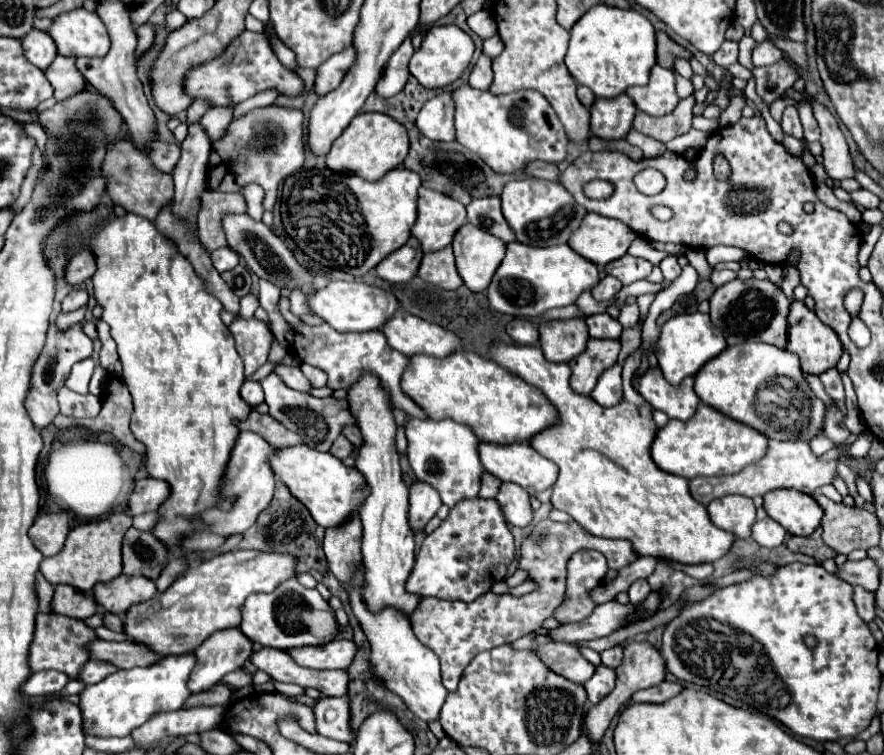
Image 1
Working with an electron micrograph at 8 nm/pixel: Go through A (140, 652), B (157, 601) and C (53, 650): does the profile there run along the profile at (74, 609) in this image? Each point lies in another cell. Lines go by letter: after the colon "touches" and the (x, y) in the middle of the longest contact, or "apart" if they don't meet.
A: apart
B: apart
C: touches (67, 615)

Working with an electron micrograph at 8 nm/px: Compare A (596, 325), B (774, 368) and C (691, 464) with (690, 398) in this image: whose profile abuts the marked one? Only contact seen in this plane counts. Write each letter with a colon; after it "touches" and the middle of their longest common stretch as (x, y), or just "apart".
A: apart
B: touches (695, 390)
C: touches (689, 418)

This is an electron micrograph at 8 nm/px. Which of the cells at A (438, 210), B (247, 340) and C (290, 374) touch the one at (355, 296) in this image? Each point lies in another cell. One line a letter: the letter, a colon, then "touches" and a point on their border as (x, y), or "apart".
A: apart
B: apart
C: apart

